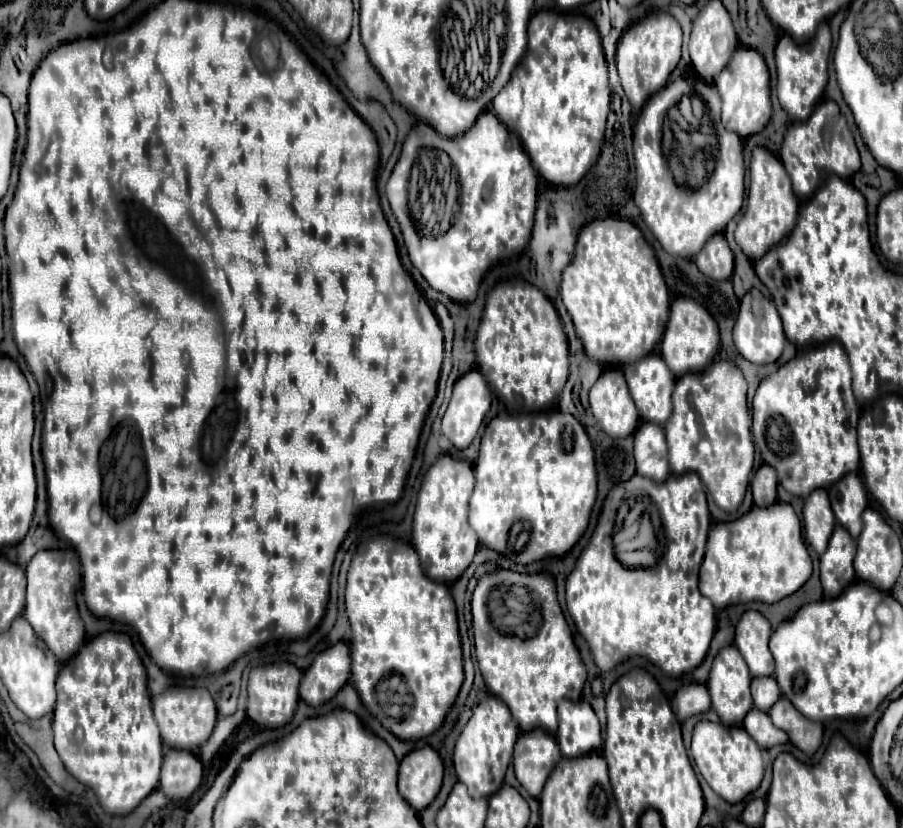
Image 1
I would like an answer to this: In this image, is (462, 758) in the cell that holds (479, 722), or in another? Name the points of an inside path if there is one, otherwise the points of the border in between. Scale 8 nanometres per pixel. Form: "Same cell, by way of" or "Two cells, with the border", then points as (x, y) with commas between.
Same cell, by way of (469, 739)

